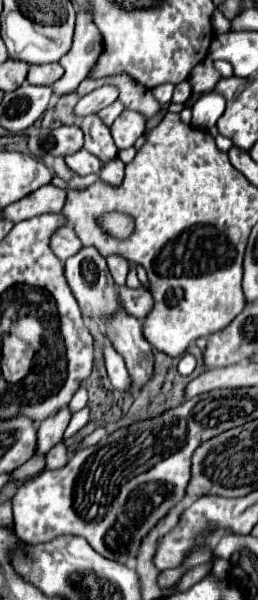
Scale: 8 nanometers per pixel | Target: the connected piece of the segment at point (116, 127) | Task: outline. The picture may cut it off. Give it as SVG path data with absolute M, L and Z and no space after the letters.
M123 110L121 116L115 120L115 124L111 126L111 134L119 150L131 148L135 140L143 134L143 130L145 130L145 116L141 116L141 112L135 110Z

